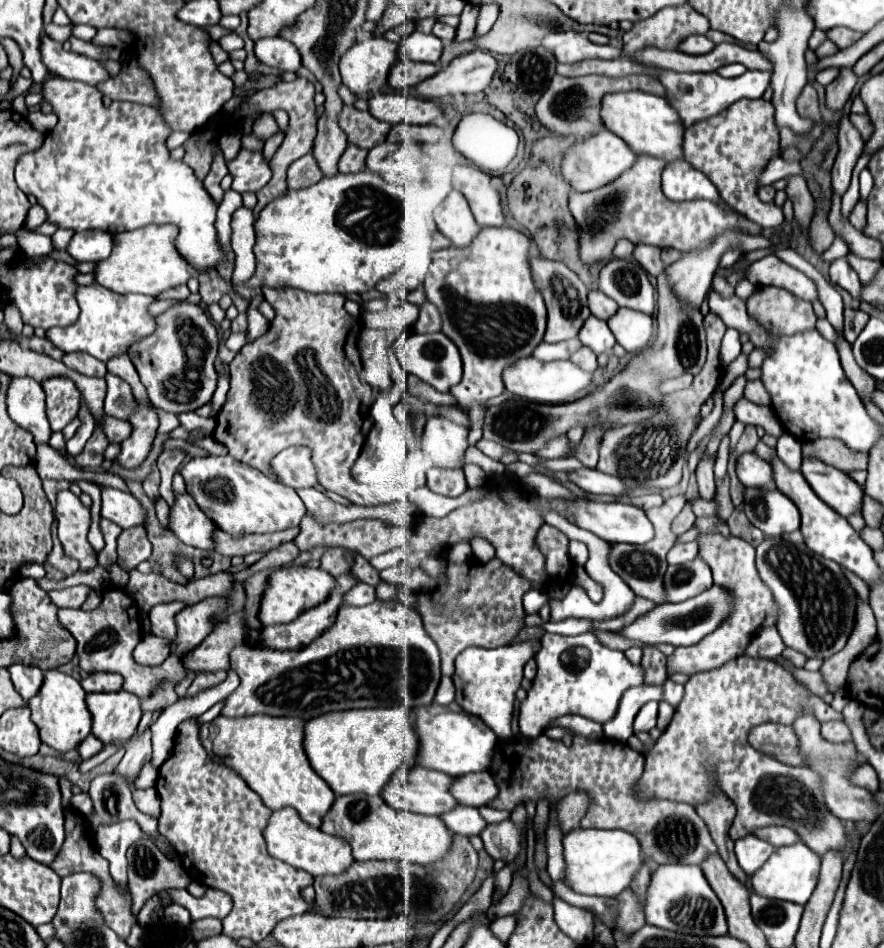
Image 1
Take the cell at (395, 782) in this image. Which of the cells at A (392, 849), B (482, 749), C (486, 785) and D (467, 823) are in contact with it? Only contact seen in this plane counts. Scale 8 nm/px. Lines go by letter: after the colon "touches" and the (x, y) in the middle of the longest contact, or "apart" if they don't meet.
A: touches (406, 810)
B: touches (443, 772)
C: touches (451, 792)
D: touches (447, 811)

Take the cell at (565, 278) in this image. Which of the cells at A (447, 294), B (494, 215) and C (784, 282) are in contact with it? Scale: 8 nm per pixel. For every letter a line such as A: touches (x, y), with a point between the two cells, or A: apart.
A: touches (537, 290)
B: apart
C: apart

